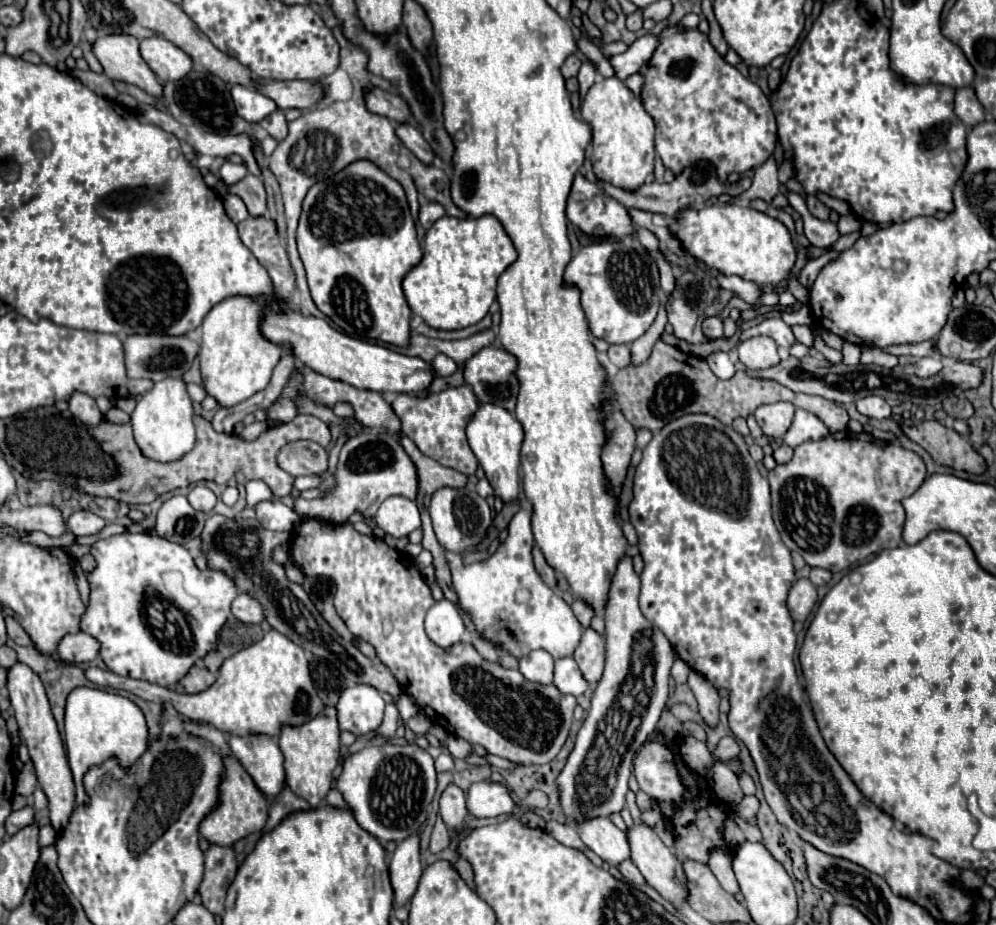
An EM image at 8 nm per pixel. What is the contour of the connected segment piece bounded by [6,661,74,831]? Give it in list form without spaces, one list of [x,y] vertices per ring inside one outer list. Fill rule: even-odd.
[[[14,663],[8,669],[8,693],[10,693],[10,703],[14,709],[14,717],[20,727],[20,735],[30,751],[30,759],[36,767],[38,783],[44,789],[48,797],[48,807],[50,807],[50,821],[56,831],[62,831],[64,825],[68,825],[68,817],[72,815],[74,809],[74,785],[72,785],[72,773],[66,761],[66,751],[60,739],[60,733],[56,729],[56,721],[50,711],[50,703],[44,691],[44,685],[40,677],[24,663]]]

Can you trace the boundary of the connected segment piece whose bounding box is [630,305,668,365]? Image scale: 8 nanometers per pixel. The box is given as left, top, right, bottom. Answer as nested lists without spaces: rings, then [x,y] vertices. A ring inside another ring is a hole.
[[[662,305],[662,309],[658,311],[658,317],[656,317],[656,321],[652,323],[652,327],[650,327],[636,343],[630,345],[632,365],[642,365],[642,363],[650,357],[650,351],[652,351],[654,343],[660,339],[660,335],[664,333],[666,323],[668,323],[668,315],[666,315],[666,307]]]

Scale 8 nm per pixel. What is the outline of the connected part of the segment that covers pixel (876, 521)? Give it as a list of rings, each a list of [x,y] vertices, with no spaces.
[[[840,431],[840,433],[832,433],[820,441],[808,441],[804,445],[798,445],[794,449],[794,457],[790,463],[784,465],[776,465],[770,473],[768,473],[768,481],[770,481],[770,489],[772,489],[772,513],[774,513],[774,523],[780,531],[780,537],[784,541],[784,545],[790,551],[796,551],[804,557],[804,561],[810,567],[822,567],[828,569],[832,573],[836,571],[844,571],[848,569],[852,563],[862,561],[874,553],[880,553],[882,549],[892,549],[892,547],[900,547],[902,545],[902,529],[904,529],[904,507],[902,507],[902,499],[910,497],[912,493],[916,493],[916,489],[924,483],[926,479],[926,465],[924,461],[914,453],[908,451],[904,447],[900,447],[898,443],[888,443],[888,441],[880,441],[868,433],[852,433],[852,431]]]

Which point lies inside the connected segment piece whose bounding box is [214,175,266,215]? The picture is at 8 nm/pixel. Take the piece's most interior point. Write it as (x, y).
(250, 189)

